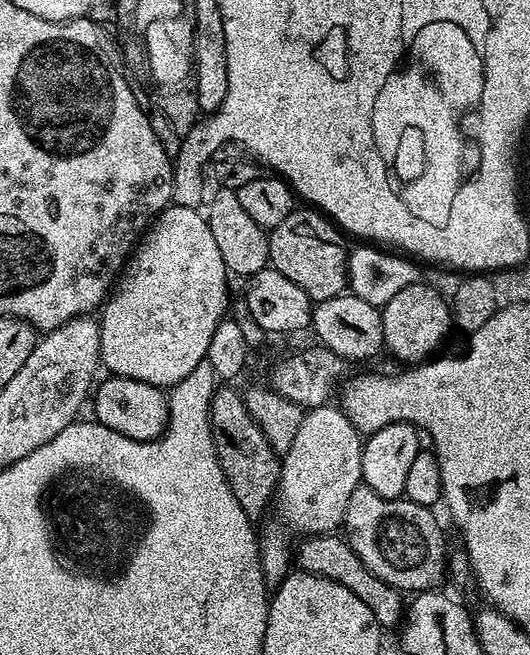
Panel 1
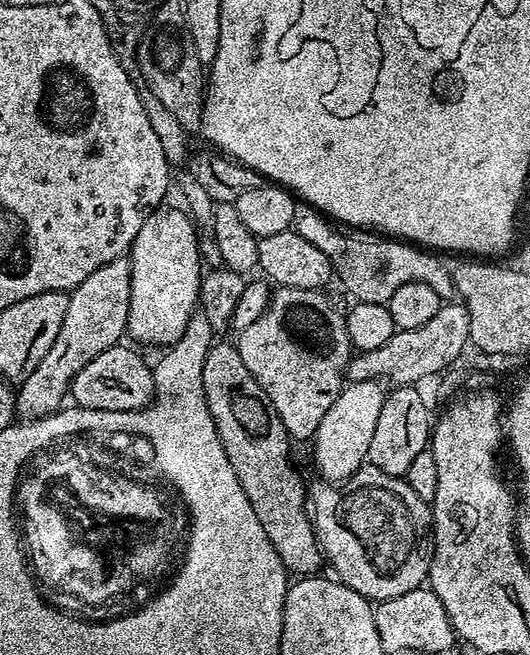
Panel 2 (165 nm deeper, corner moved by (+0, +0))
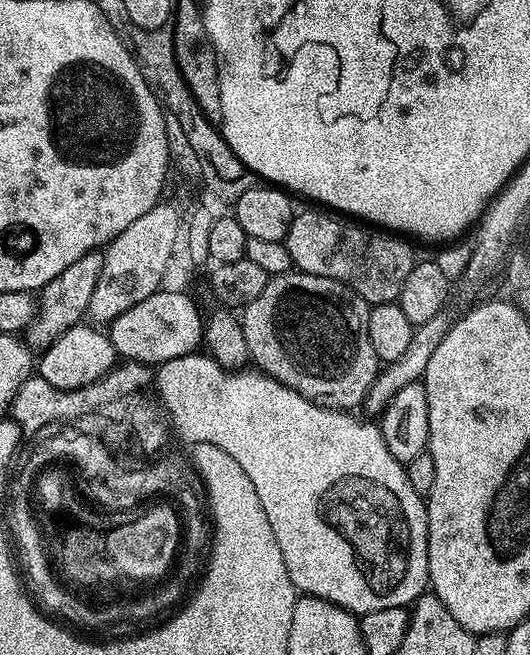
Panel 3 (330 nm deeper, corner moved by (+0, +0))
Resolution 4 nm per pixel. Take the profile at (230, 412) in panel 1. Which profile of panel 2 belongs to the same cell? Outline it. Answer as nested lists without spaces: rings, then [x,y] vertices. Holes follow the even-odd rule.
[[[213,343],[210,354],[206,354],[206,366],[202,366],[202,386],[222,450],[226,450],[230,466],[234,466],[234,474],[238,474],[238,482],[242,482],[242,490],[246,490],[254,514],[258,514],[258,522],[262,522],[270,546],[282,558],[282,566],[296,578],[317,575],[325,558],[316,540],[316,529],[305,511],[306,484],[304,488],[288,453],[290,437],[270,398],[266,398],[254,374],[246,370],[246,362],[242,362],[235,343]]]

